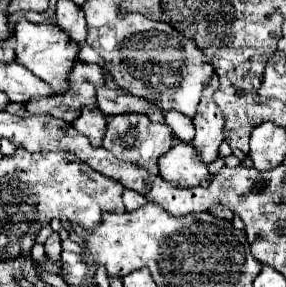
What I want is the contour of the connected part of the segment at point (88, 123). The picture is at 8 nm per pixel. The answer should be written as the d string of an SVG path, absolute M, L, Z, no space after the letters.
M84 107L80 117L72 121L72 127L76 127L76 131L86 135L90 143L100 143L104 135L104 113L100 113L98 109Z

